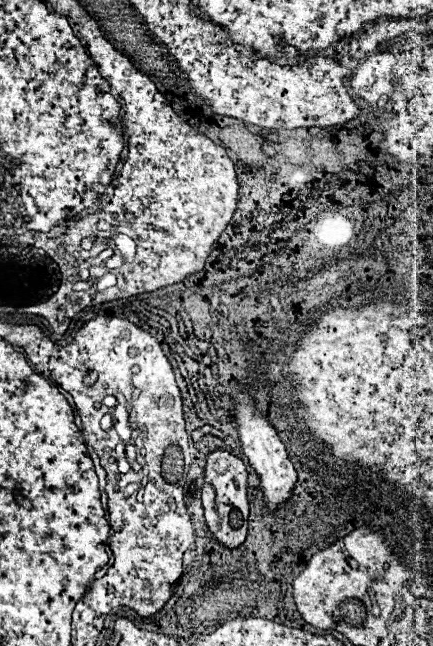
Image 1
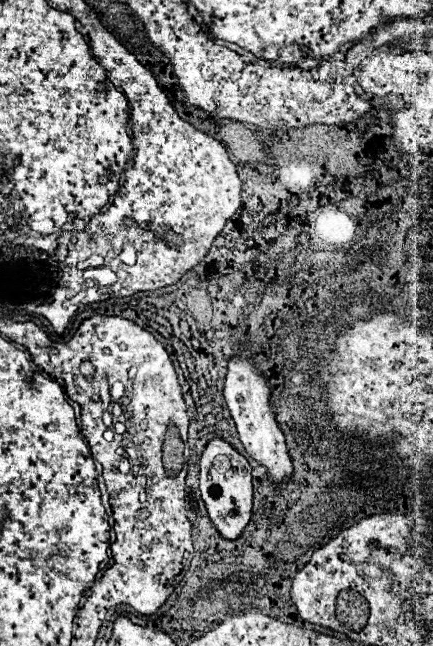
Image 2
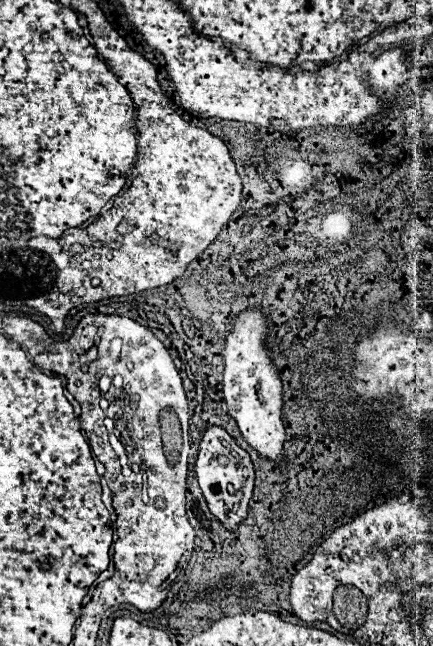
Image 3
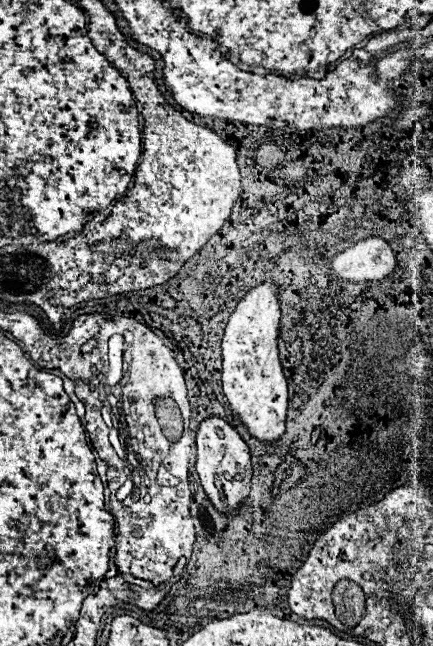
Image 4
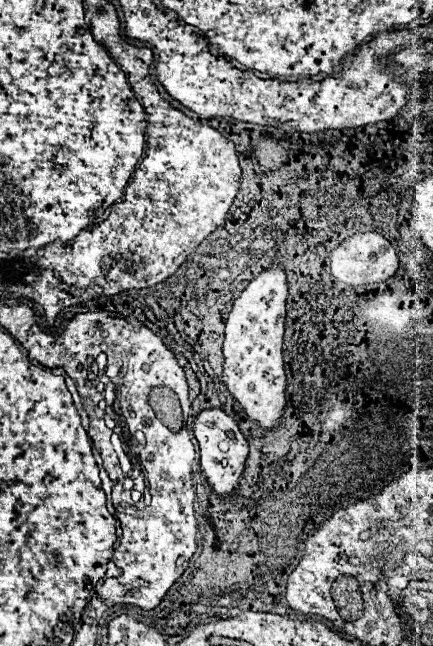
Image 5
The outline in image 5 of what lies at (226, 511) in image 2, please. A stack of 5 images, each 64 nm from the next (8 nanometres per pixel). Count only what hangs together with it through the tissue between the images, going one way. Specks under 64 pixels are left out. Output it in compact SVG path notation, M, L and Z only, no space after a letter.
M206 408L196 416L192 430L194 430L196 440L200 442L202 474L208 478L212 490L218 496L232 494L232 490L238 486L240 474L244 472L244 464L246 464L246 456L248 456L248 442L242 436L236 420L232 416L228 416L222 408Z

